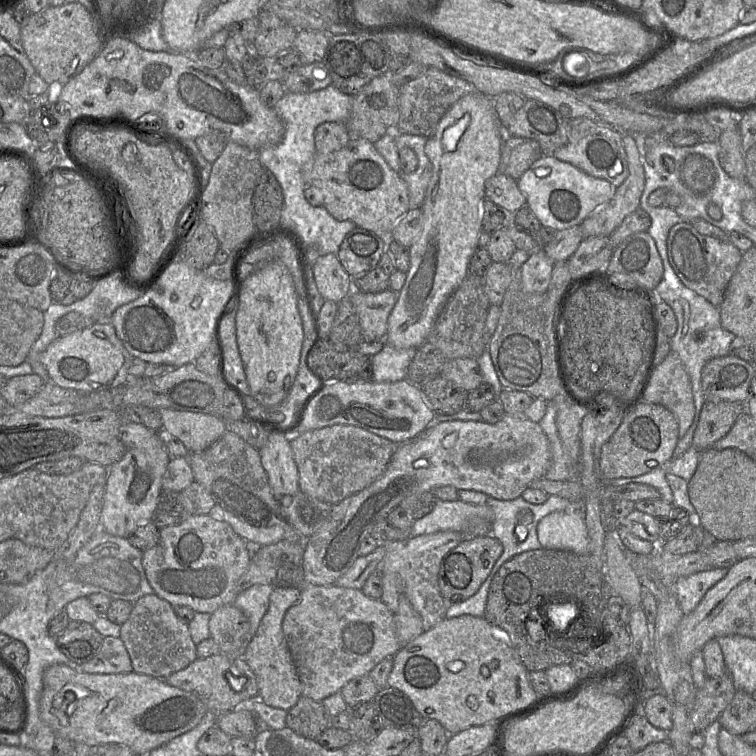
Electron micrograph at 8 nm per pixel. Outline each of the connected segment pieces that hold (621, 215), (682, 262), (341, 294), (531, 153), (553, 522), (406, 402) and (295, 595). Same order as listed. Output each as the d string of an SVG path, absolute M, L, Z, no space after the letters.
M622 134L622 142L628 163L628 176L616 188L613 198L580 224L583 240L589 237L609 237L640 206L645 186L644 167L633 135Z
M688 221L674 225L667 238L668 261L677 277L687 288L707 299L715 307L722 304L742 254L729 241L700 234Z
M336 254L319 256L312 271L317 288L326 300L341 302L354 290L354 279L344 269Z
M504 132L498 172L518 180L542 155L543 152L537 141L507 136Z
M582 505L545 516L537 526L542 548L590 552L590 539Z
M407 379L395 382L325 381L306 403L300 414L300 423L291 435L345 424L363 428L392 442L402 443L421 434L435 415L428 406L420 386Z
M275 586L270 594L269 607L244 652L244 660L254 672L259 689L259 699L266 705L285 711L291 709L302 696L302 684L292 661L284 636L282 622L286 612L301 596L301 588Z

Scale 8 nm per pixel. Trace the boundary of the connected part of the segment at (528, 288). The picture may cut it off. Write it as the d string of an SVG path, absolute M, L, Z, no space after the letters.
M544 249L531 254L521 266L522 289L527 293L546 293L554 267Z

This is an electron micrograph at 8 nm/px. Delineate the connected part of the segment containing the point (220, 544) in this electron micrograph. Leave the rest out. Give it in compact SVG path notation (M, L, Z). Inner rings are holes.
M186 515L183 520L174 526L167 526L159 530L160 539L156 546L150 548L143 552L142 564L145 570L146 577L153 588L154 594L159 598L166 600L172 606L181 606L181 607L189 607L194 612L200 613L209 613L212 614L218 608L230 605L234 602L236 597L240 594L238 592L237 582L240 577L245 573L247 568L252 562L252 553L248 550L248 546L246 545L246 541L238 536L231 526L222 521L218 521L207 515Z

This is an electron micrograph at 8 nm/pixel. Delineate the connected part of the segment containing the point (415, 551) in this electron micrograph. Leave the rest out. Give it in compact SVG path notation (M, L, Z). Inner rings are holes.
M442 531L433 534L410 536L404 540L388 542L385 555L379 565L379 572L394 572L403 582L403 591L412 607L419 613L427 628L440 623L448 604L442 597L438 576L440 565L448 552L464 541L461 531Z

